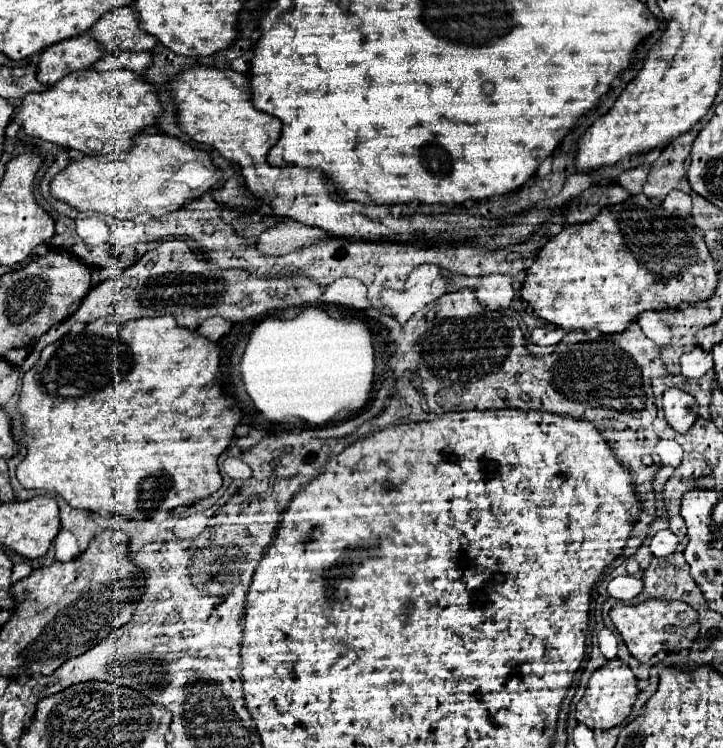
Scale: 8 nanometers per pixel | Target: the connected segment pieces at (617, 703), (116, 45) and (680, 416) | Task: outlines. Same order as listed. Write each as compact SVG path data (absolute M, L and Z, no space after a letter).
M620 659L608 661L602 669L592 673L586 693L580 699L580 703L576 705L576 719L590 729L604 729L604 731L612 729L612 727L620 725L632 713L636 695L638 695L636 677L632 675L630 667L624 665Z
M122 7L104 13L90 31L106 51L150 51L158 41L140 29L138 13Z
M668 389L662 401L664 401L666 421L678 433L686 433L698 419L698 403L690 393L682 389Z

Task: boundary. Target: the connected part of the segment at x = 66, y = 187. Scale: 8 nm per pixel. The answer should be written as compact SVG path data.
M142 133L136 137L136 147L128 153L88 155L80 161L72 161L54 177L50 191L56 199L78 211L106 213L116 219L136 219L140 213L162 217L178 211L202 197L220 179L222 171L212 163L206 151L194 149L182 139L164 133Z

